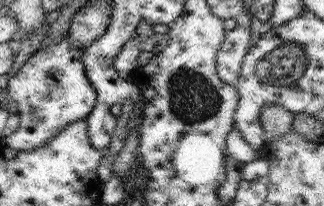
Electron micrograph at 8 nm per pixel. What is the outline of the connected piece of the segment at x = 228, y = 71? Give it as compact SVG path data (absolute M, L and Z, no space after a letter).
M236 26L227 32L223 45L217 53L217 74L223 83L235 86L245 55L250 50L250 27Z

